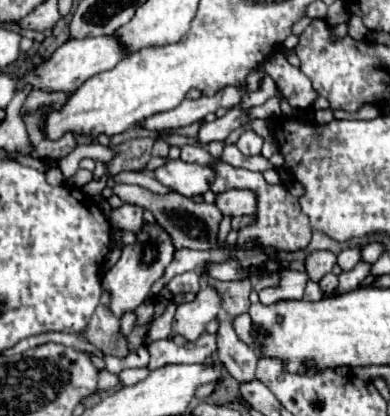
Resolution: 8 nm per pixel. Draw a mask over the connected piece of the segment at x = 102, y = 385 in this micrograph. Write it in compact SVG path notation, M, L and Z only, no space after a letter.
M102 370L102 372L100 372L96 392L102 392L102 390L112 390L112 388L118 388L118 386L120 386L120 382L118 382L118 376L116 376L116 374L110 374L108 370Z

